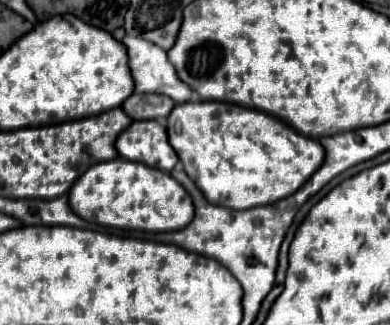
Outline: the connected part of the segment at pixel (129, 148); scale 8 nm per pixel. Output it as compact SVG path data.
M156 120L132 122L128 130L116 138L116 150L126 160L144 162L164 172L170 172L178 162L176 152L168 144L166 128Z

